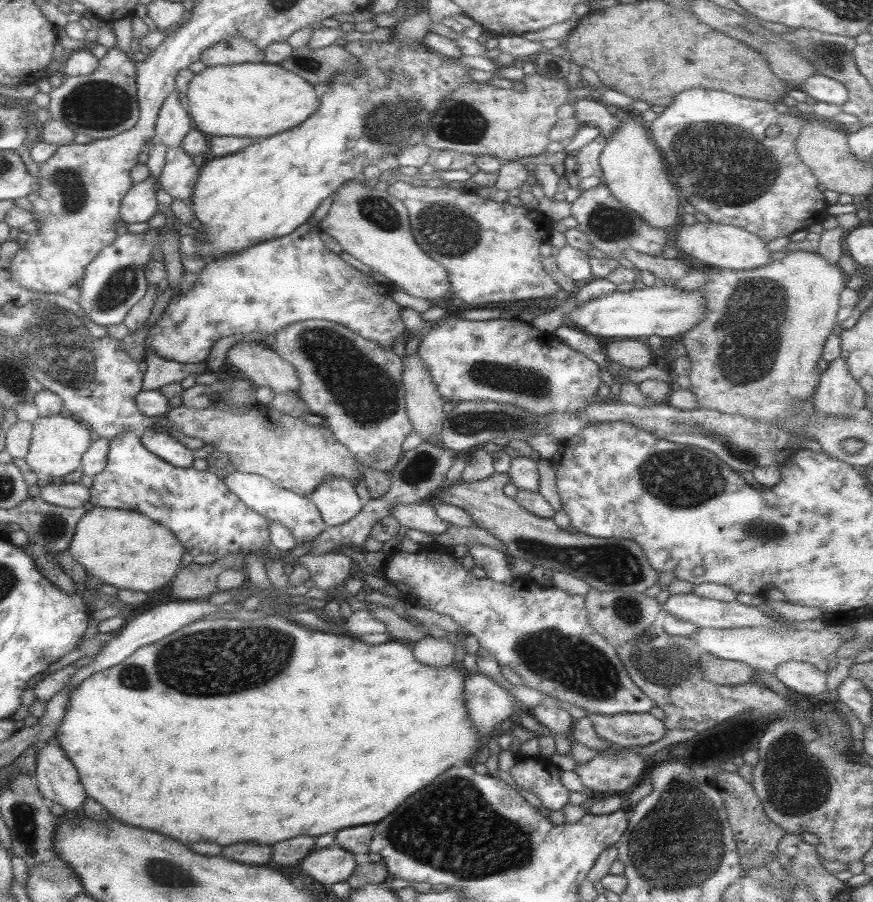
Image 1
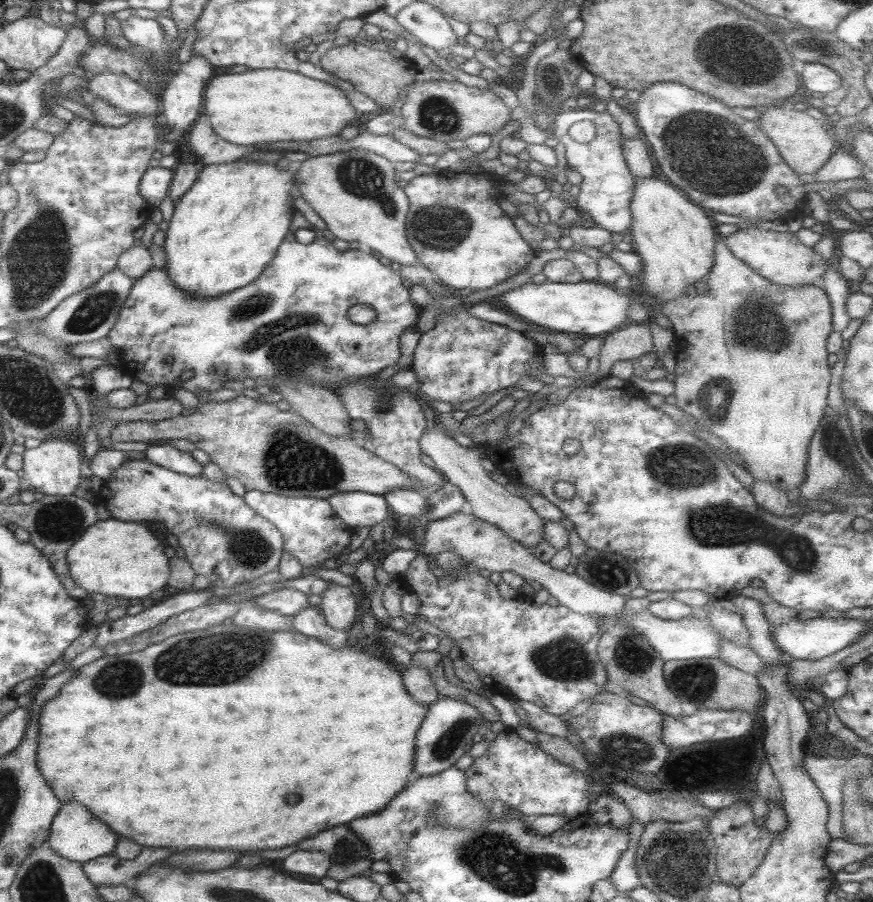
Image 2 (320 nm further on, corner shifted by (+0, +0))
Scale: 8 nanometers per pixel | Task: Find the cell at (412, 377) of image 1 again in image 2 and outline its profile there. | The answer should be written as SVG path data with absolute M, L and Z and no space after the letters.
M436 422L433 429L419 437L418 447L425 456L429 456L429 460L433 461L433 469L441 473L445 481L459 490L465 502L469 502L471 514L475 518L495 526L528 550L543 540L544 521L538 518L538 514L529 506L529 503L525 499L510 494L501 484L493 481L487 475L488 472L481 467L481 459L485 456L481 446L473 445L471 449L467 449L457 444Z

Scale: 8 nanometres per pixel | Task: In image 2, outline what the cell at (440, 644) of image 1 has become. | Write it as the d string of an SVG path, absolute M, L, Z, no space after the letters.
M411 662L408 666L401 667L400 670L403 688L407 694L410 694L412 700L428 707L439 698L429 673L422 666Z

